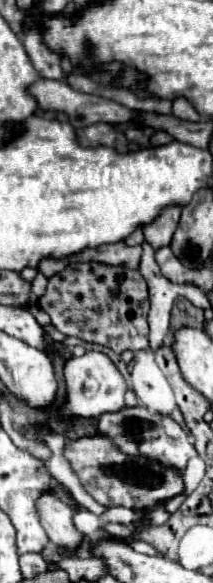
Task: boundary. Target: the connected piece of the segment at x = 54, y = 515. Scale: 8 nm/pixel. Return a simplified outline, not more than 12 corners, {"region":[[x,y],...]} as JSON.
{"region":[[51,493],[37,499],[51,543],[75,553],[83,533],[73,511]]}

